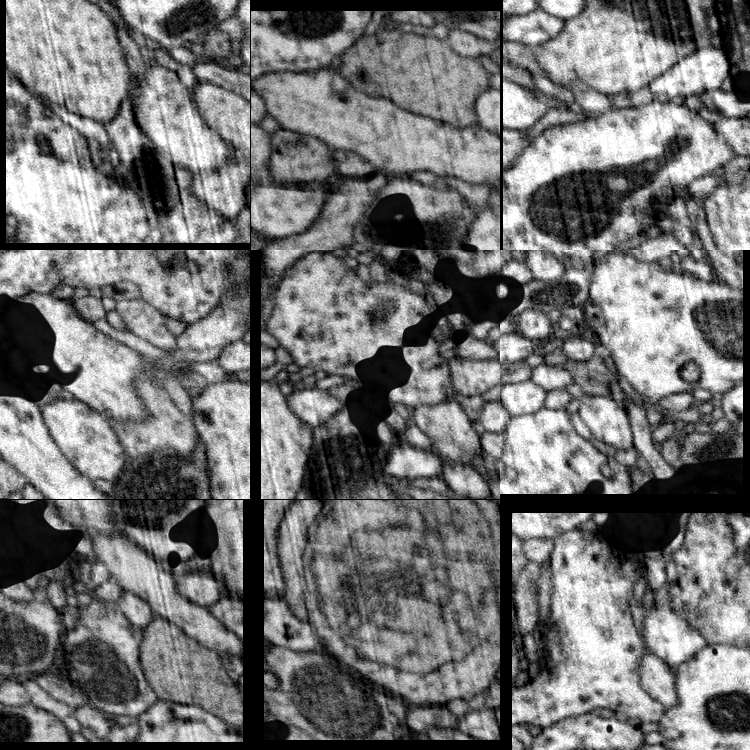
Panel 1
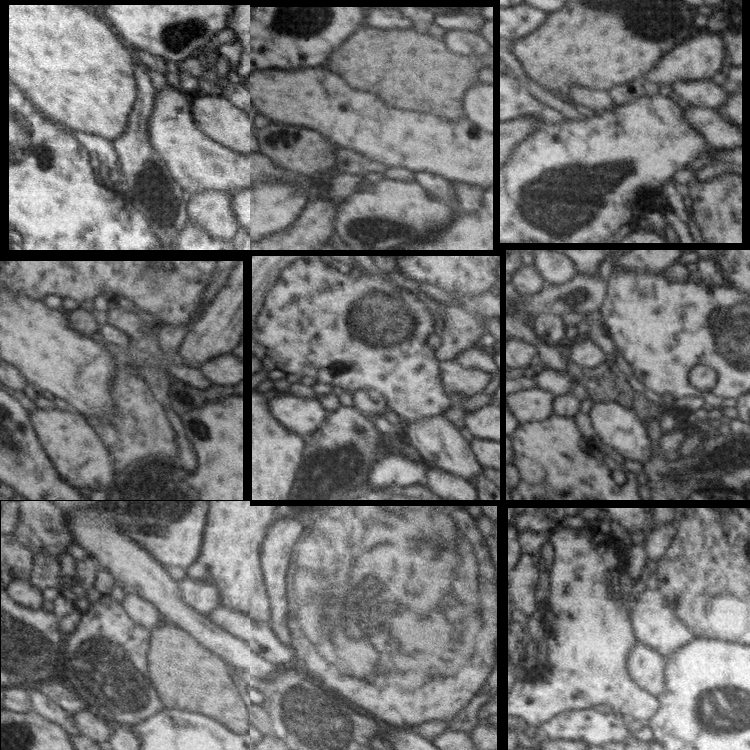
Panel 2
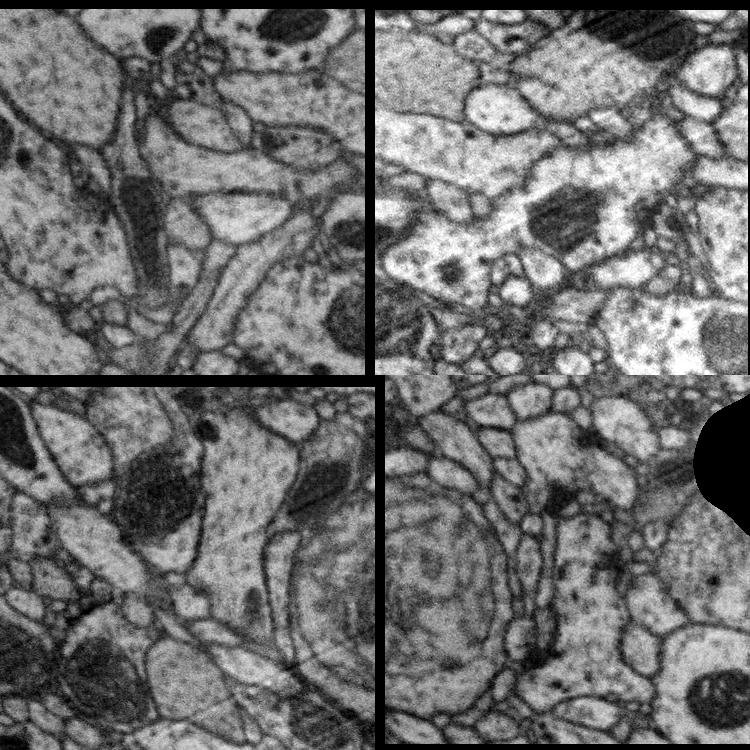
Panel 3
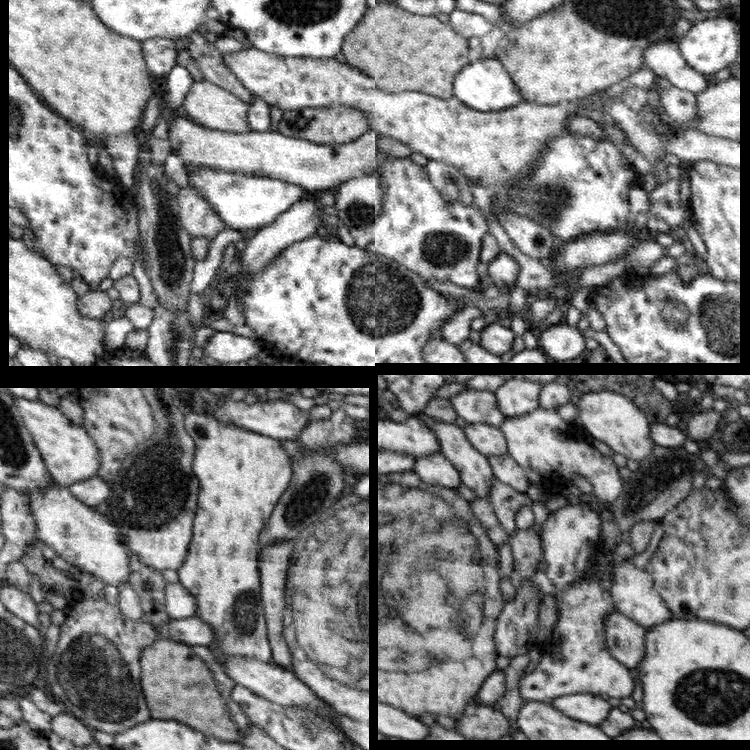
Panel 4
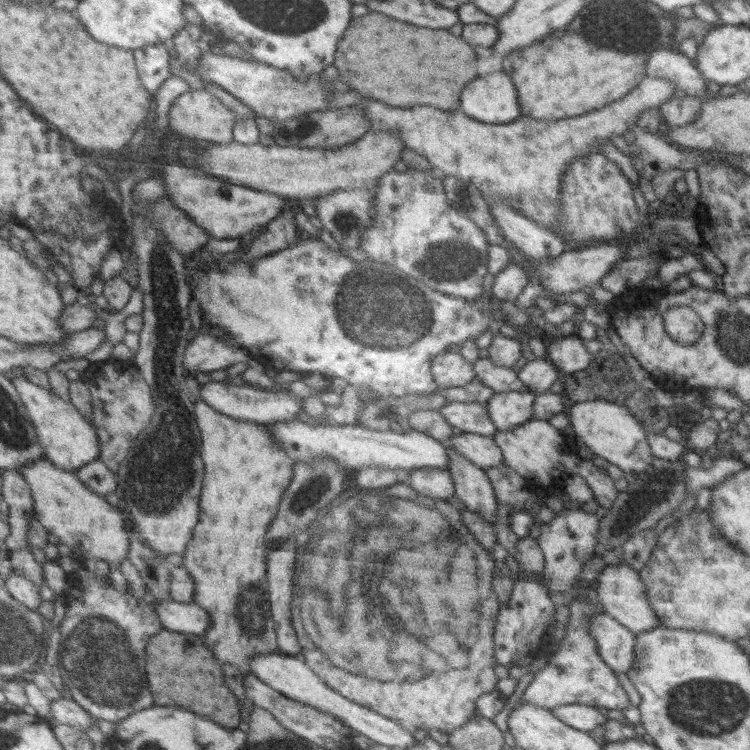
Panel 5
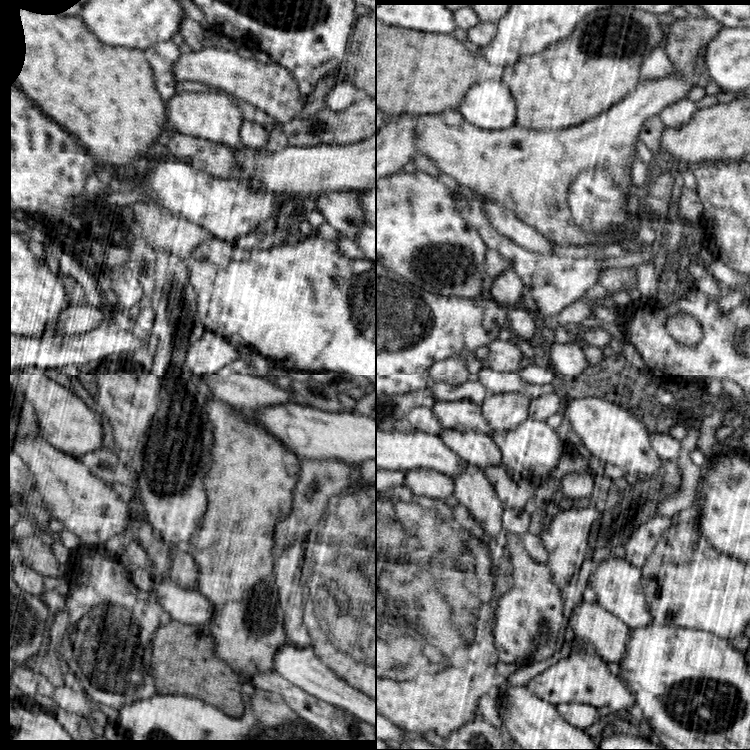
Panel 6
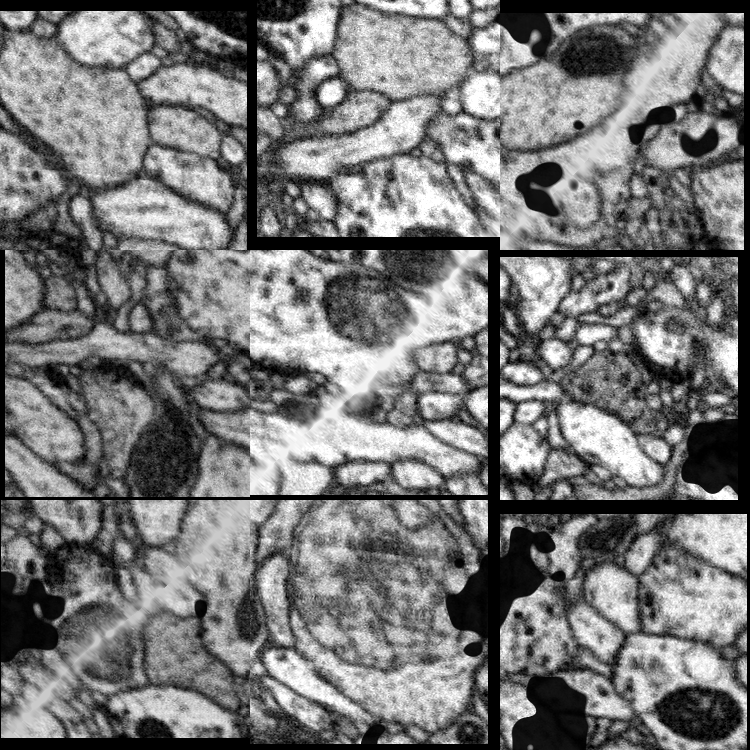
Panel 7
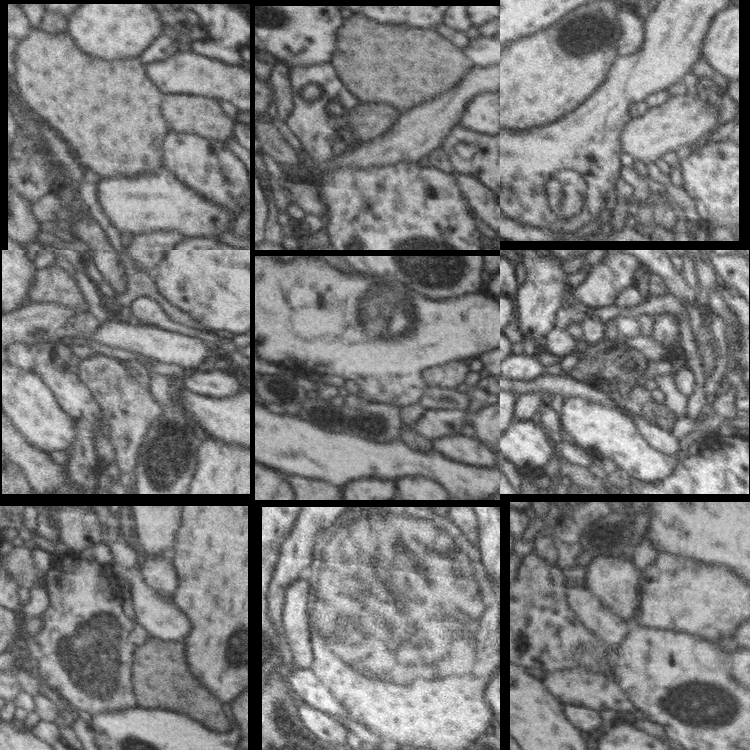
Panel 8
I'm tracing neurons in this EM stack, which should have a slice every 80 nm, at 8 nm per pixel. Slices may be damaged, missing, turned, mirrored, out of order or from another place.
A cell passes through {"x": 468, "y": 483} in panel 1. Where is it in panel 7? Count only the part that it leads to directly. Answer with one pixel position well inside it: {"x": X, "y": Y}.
{"x": 410, "y": 474}

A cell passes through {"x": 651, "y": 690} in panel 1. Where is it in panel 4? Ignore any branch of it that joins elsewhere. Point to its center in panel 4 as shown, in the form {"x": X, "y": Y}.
{"x": 626, "y": 640}

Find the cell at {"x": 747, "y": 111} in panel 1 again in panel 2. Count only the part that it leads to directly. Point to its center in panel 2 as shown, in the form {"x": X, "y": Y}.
{"x": 710, "y": 95}

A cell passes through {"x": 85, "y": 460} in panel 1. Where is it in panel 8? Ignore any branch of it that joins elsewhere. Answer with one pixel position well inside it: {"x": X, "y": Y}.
{"x": 32, "y": 408}

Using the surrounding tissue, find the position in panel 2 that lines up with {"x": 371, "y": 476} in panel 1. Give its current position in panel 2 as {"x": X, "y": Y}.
{"x": 363, "y": 483}

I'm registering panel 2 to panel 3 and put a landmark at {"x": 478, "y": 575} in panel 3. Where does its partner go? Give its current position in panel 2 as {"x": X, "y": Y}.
{"x": 465, "y": 587}

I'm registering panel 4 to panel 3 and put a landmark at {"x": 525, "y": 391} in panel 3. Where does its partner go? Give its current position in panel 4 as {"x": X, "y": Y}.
{"x": 517, "y": 387}

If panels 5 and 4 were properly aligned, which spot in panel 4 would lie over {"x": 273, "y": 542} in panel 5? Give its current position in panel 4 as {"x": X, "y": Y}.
{"x": 266, "y": 554}

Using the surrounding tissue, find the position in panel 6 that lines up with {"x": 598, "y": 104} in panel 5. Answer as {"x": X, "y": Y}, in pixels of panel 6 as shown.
{"x": 600, "y": 109}

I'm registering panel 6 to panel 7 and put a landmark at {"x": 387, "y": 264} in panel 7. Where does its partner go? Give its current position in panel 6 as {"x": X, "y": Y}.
{"x": 407, "y": 269}

